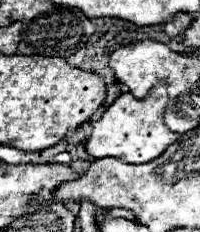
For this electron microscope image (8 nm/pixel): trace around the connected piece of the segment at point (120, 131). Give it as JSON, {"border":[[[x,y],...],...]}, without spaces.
{"border":[[[157,84],[143,100],[137,100],[129,92],[121,94],[101,114],[101,118],[93,122],[93,132],[85,144],[89,156],[93,156],[95,160],[113,156],[113,158],[125,160],[129,164],[143,164],[143,162],[149,162],[149,160],[161,156],[161,152],[179,138],[179,134],[171,132],[163,124],[163,110],[165,110],[167,102],[169,102],[169,96],[167,96],[165,84]]]}

